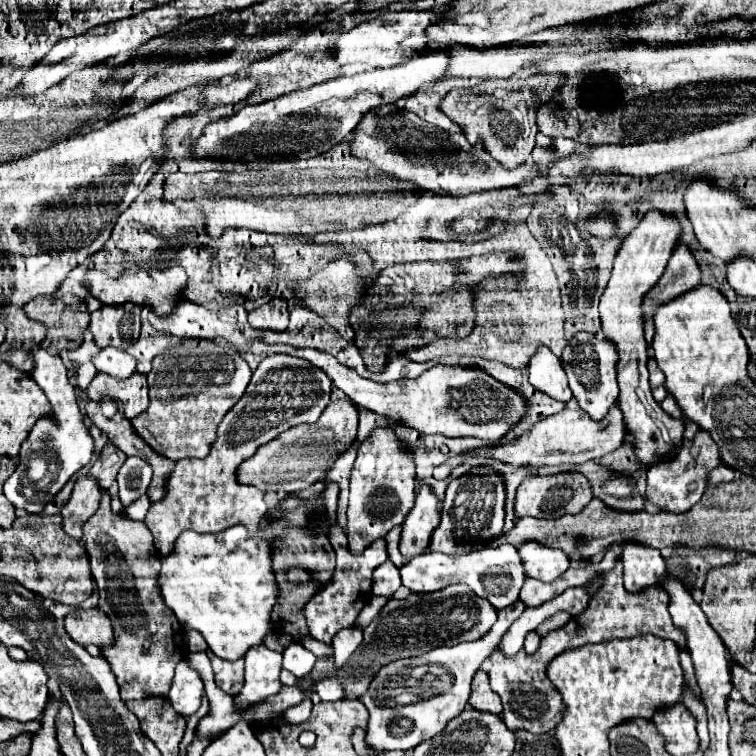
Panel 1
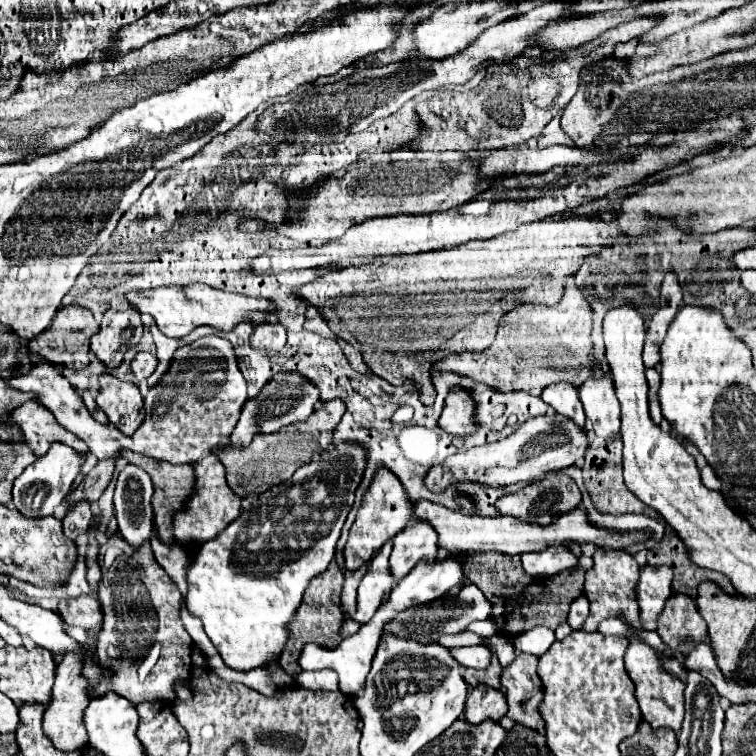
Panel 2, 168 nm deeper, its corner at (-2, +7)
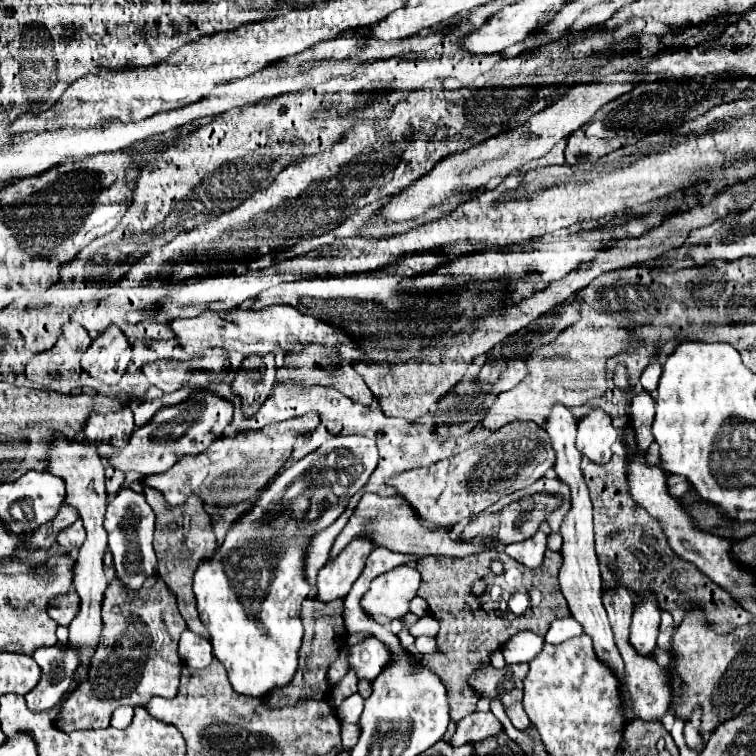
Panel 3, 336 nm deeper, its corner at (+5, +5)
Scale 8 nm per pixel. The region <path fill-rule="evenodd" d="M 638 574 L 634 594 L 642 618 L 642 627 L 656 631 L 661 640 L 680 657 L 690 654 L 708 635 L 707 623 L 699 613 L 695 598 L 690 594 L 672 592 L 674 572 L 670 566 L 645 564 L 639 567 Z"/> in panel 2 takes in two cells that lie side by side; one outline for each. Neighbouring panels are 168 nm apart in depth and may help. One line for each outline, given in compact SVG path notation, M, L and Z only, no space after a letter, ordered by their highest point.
M645 564L639 567L638 574L634 594L642 618L642 627L656 631L656 618L664 607L664 601L672 593L674 572L670 566Z
M672 592L656 618L656 632L661 640L680 657L690 654L705 641L707 623L690 594Z

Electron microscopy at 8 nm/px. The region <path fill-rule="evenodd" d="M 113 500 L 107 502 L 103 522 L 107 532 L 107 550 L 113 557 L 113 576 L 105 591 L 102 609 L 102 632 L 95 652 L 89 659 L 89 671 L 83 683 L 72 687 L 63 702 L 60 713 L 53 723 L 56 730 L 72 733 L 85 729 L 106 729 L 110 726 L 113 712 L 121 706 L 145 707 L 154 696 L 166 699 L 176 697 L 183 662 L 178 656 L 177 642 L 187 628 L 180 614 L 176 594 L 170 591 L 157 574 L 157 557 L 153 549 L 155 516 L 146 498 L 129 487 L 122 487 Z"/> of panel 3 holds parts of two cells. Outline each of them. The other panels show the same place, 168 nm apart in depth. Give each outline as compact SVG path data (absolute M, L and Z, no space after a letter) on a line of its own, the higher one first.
M122 487L113 500L107 502L107 511L103 522L107 532L107 550L113 557L113 576L130 593L143 587L145 581L157 575L157 557L153 549L155 516L146 503L146 498L129 487Z
M158 574L151 576L135 593L125 590L119 579L110 577L102 603L101 619L103 628L95 652L89 659L87 676L83 683L72 687L68 692L60 704L59 715L53 721L56 730L66 734L81 729L106 729L110 726L116 708L145 707L154 696L173 699L178 693L183 662L178 656L177 642L180 640L181 632L186 630L187 624L180 614L176 594L170 591Z

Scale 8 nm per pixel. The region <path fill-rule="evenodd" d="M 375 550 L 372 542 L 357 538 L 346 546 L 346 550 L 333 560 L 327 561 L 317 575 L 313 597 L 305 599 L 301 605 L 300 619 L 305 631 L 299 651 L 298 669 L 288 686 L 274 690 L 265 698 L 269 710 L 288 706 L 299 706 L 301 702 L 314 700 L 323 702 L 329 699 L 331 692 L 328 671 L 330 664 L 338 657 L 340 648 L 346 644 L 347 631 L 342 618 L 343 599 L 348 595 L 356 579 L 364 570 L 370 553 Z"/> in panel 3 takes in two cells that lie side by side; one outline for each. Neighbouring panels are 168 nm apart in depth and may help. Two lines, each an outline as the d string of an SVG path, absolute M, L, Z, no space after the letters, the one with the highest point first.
M357 538L333 560L327 561L317 575L313 597L322 603L343 600L356 579L364 570L370 553L375 550L372 542Z
M311 597L302 602L300 619L305 633L299 651L298 669L288 686L274 690L272 694L265 698L269 710L299 706L301 702L308 702L308 700L323 702L329 699L332 690L328 678L329 667L337 659L340 648L346 644L347 640L342 611L344 611L343 600L322 603Z

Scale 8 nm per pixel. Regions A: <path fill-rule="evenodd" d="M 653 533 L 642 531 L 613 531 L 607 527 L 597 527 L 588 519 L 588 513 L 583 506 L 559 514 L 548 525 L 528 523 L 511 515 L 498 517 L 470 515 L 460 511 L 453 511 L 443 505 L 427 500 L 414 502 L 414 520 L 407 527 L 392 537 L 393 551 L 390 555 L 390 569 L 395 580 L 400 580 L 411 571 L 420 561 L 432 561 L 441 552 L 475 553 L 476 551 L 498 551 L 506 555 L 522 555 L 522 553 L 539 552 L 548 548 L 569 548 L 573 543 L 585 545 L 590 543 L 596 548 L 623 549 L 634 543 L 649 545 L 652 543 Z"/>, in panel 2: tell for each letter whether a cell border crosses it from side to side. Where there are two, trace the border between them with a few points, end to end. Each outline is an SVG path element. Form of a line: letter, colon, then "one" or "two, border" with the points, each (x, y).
A: two, border (414, 518), (423, 518), (434, 529), (437, 535), (437, 546), (441, 551)

